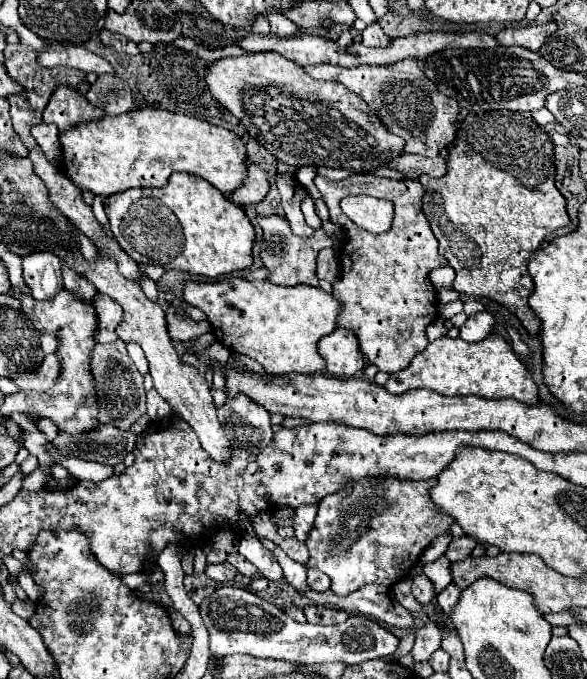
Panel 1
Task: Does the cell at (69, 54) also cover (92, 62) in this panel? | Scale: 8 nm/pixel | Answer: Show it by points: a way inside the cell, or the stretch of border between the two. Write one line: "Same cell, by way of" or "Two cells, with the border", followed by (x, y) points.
Same cell, by way of (81, 56)

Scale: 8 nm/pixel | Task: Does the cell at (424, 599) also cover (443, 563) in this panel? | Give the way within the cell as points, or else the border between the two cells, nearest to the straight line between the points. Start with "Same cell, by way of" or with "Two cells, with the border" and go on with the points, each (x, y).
Two cells, with the border (424, 574), (427, 577), (429, 577), (429, 579), (433, 582), (434, 592), (436, 596)

